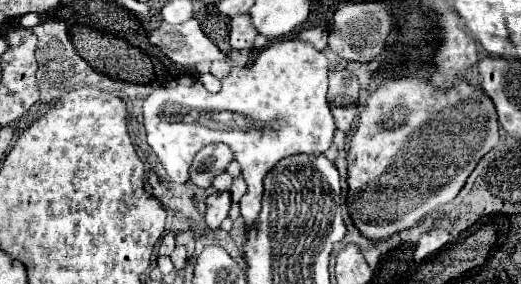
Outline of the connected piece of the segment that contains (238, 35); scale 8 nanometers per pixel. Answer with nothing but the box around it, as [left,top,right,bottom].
[229,16,257,50]

